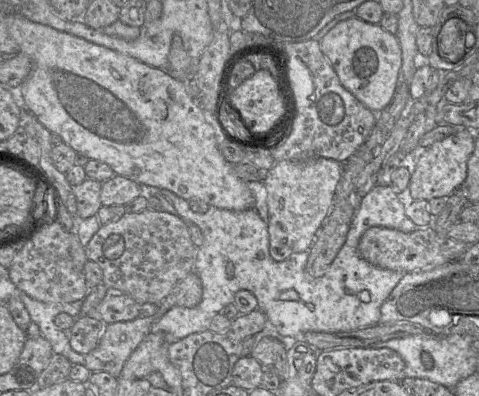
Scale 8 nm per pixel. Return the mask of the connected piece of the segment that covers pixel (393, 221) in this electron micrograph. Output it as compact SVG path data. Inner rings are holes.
M375 185L372 190L362 198L359 208L353 217L347 239L338 252L333 263L330 265L324 276L312 278L305 270L302 262L290 257L285 261L275 261L269 252L269 231L268 223L261 218L254 208L232 211L210 206L205 214L193 212L187 200L178 197L166 189L151 186L142 186L143 195L154 197L154 194L161 194L171 202L177 216L186 223L197 225L204 236L204 242L197 250L194 271L198 274L202 282L202 299L194 308L173 307L160 318L154 318L157 312L157 305L143 305L140 316L153 318L151 333L163 333L168 344L181 340L193 333L204 332L209 329L209 325L217 314L230 303L234 302L235 294L240 290L252 292L258 301L258 309L263 311L268 320L268 328L271 328L282 340L295 340L306 332L351 332L377 325L380 321L380 308L389 297L405 273L382 269L365 261L358 250L359 241L363 233L374 226L393 228L402 232L412 232L418 227L406 215L406 201L391 186Z

